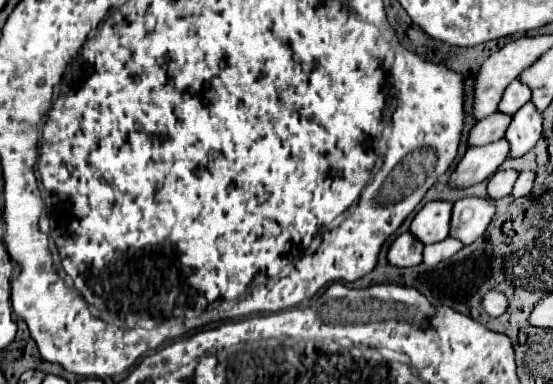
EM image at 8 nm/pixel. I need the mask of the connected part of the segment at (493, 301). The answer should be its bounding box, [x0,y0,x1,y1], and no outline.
[483,291,507,317]

